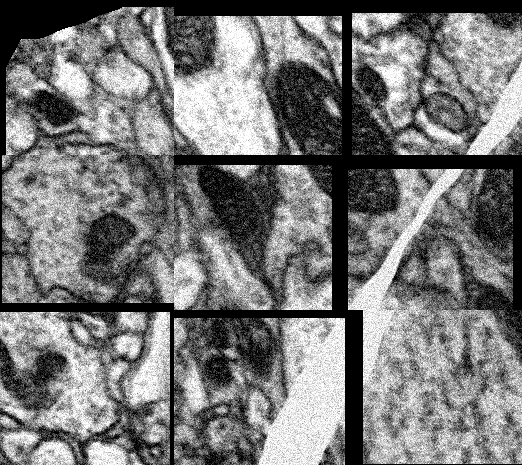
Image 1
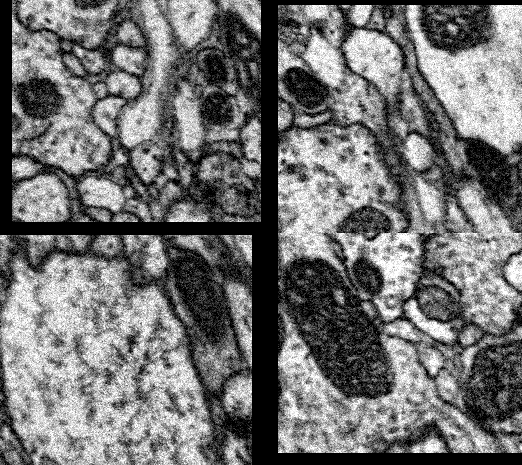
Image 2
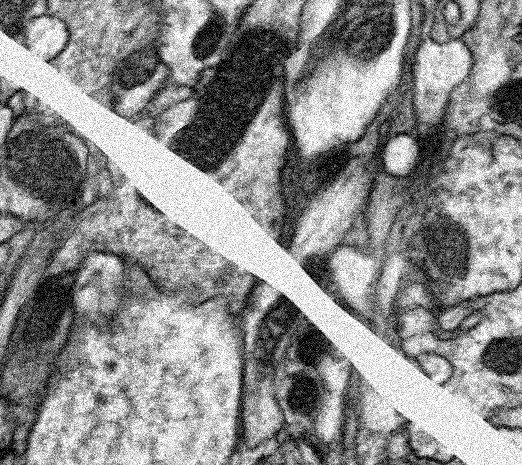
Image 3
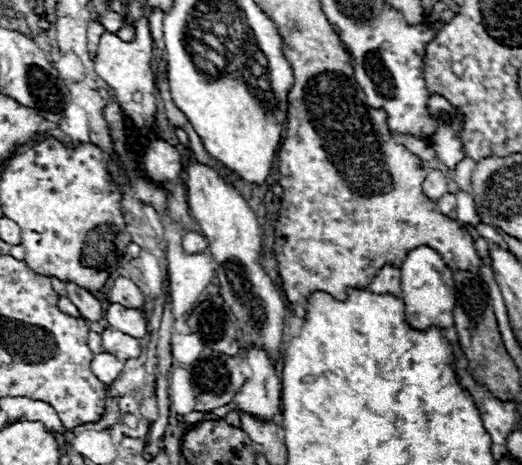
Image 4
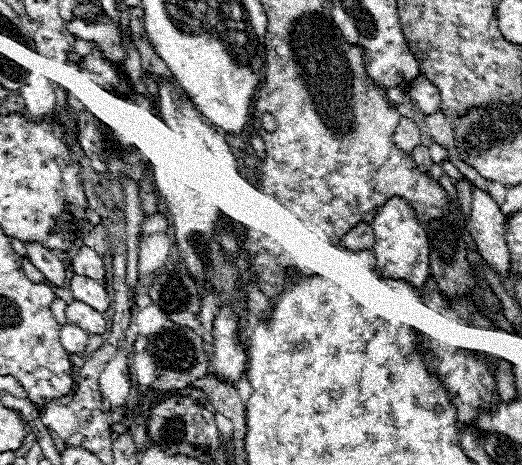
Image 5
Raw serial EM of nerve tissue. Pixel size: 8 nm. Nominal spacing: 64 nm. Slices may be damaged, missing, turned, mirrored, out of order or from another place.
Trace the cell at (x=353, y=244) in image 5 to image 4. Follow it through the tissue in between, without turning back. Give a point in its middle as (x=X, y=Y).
(x=388, y=282)

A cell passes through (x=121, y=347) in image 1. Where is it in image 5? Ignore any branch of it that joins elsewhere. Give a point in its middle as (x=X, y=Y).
(x=77, y=313)

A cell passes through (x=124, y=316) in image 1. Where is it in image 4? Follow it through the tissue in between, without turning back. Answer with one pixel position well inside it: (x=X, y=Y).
(x=130, y=320)

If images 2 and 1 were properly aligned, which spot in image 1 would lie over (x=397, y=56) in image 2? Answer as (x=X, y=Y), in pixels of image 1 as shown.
(x=144, y=79)

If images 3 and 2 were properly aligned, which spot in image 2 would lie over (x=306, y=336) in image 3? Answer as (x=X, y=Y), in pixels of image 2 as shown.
(x=216, y=59)

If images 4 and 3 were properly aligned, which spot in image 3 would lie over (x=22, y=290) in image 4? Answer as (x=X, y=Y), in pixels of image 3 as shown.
(x=521, y=306)

